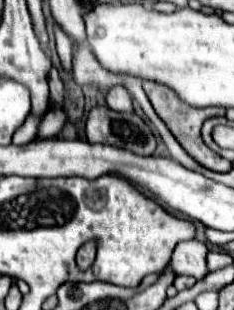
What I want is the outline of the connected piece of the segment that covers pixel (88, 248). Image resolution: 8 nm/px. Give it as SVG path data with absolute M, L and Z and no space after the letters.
M88 241L84 243L80 249L78 249L78 255L76 255L76 265L90 265L96 257L96 243L94 241Z

